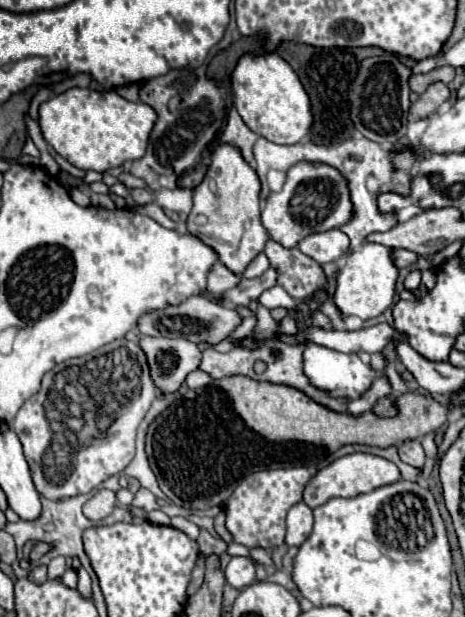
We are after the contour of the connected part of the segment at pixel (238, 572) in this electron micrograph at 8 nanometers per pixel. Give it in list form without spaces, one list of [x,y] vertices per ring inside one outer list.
[[[233,557],[225,569],[225,579],[233,589],[245,589],[255,581],[255,565],[247,557]]]

